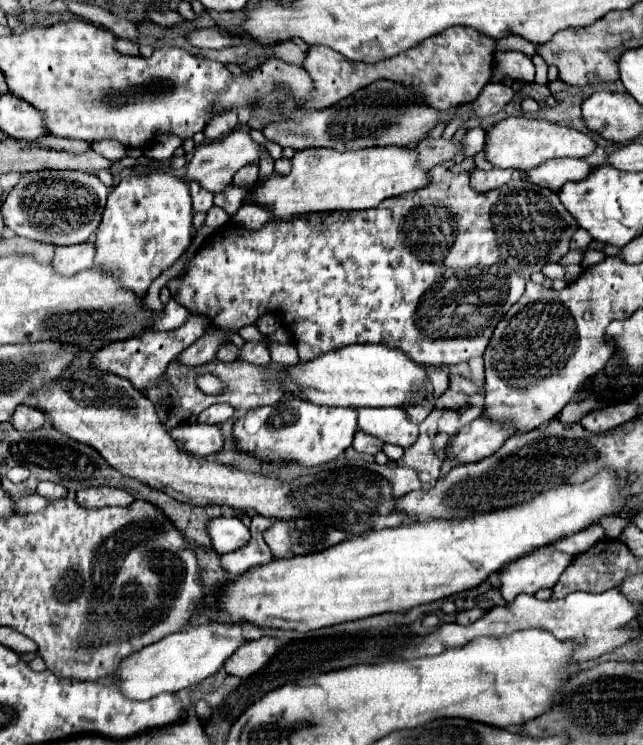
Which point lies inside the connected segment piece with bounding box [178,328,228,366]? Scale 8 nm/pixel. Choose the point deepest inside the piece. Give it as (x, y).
(203, 350)

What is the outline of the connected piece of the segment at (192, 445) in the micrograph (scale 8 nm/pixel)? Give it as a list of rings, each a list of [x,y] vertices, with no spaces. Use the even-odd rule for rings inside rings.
[[[180,424],[170,430],[172,440],[188,454],[214,458],[222,444],[222,432],[218,426],[206,426],[206,424]]]

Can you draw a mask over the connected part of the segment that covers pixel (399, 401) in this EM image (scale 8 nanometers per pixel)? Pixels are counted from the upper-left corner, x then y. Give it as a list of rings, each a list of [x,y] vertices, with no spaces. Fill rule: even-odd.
[[[378,344],[344,346],[320,354],[308,362],[288,366],[292,378],[292,396],[312,404],[328,406],[402,406],[406,402],[424,400],[424,386],[428,382],[424,366],[410,360],[404,352]]]

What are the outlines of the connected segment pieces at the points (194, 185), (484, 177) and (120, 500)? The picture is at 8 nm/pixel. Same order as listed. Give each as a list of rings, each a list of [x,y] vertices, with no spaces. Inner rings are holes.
[[[190,182],[190,196],[192,196],[192,210],[194,212],[208,212],[212,204],[212,194],[206,192],[198,182]]]
[[[494,168],[490,172],[484,170],[474,170],[470,176],[470,186],[476,192],[484,192],[484,190],[496,190],[500,186],[504,186],[506,182],[510,182],[514,178],[514,170],[502,170],[502,168]]]
[[[100,486],[100,488],[80,490],[76,494],[76,502],[88,510],[96,510],[104,506],[128,506],[130,502],[134,502],[134,498],[126,490]]]

